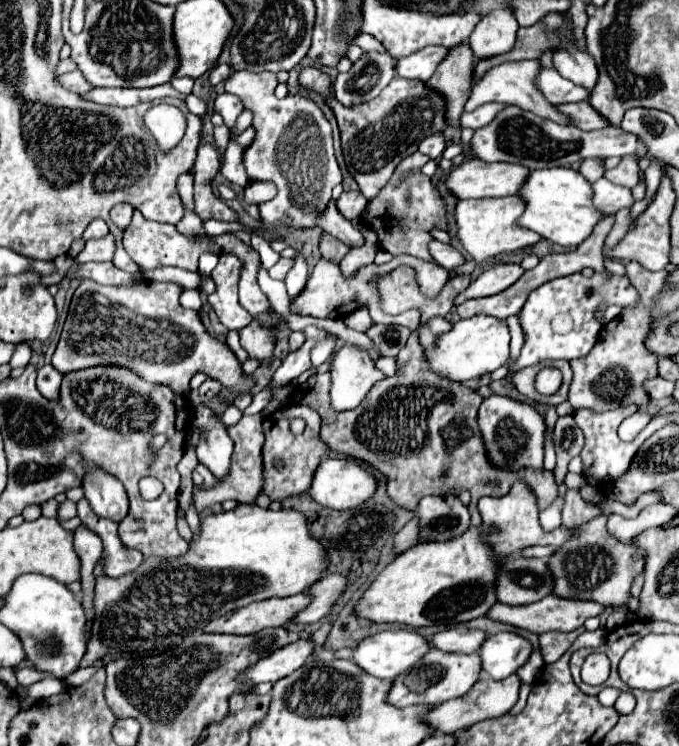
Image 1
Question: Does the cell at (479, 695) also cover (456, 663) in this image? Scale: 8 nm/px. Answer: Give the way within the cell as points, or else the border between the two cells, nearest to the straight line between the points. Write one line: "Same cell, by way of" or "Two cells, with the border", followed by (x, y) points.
Two cells, with the border (433, 707), (446, 703), (451, 699), (462, 697), (483, 676)

